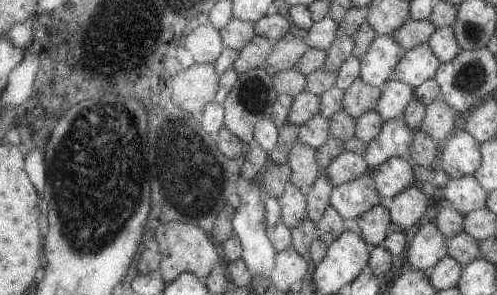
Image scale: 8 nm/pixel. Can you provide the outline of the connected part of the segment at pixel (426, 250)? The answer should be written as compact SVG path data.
M432 222L424 223L414 232L404 253L406 266L426 271L447 255L446 240Z

